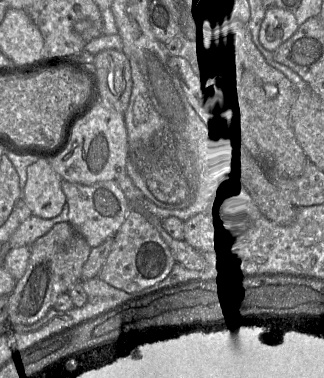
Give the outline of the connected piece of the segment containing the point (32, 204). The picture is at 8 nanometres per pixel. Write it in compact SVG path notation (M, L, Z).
M40 159L27 168L27 181L22 199L32 215L44 219L58 216L66 204L62 178L52 168L50 160Z

